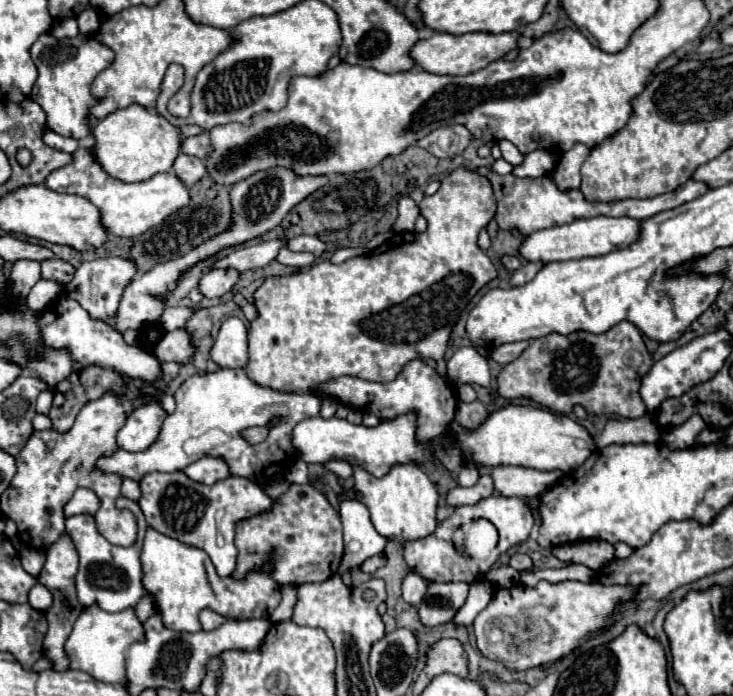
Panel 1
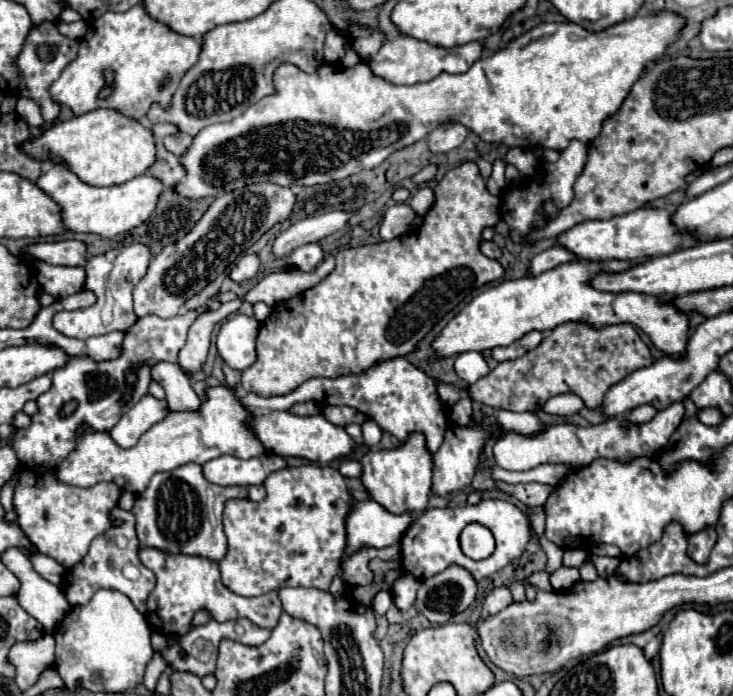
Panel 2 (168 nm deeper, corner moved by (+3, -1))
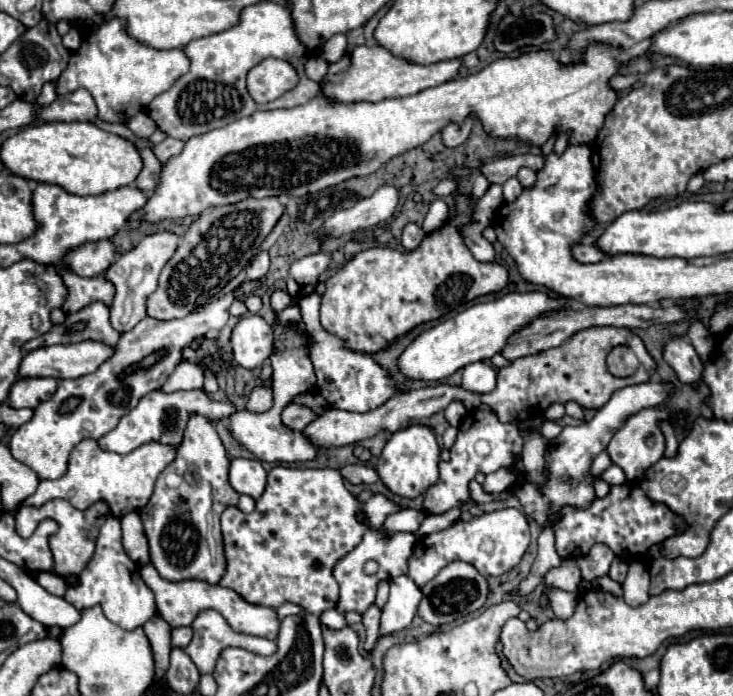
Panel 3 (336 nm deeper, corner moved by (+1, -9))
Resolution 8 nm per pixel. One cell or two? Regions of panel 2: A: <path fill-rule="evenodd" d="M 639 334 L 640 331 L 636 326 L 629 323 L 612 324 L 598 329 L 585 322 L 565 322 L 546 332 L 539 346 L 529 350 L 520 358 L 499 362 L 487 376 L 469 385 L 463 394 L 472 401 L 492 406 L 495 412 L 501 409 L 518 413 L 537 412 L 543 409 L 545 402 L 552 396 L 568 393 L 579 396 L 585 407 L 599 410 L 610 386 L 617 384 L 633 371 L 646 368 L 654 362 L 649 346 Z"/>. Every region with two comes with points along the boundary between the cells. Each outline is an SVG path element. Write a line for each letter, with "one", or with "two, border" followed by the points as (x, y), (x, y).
A: one

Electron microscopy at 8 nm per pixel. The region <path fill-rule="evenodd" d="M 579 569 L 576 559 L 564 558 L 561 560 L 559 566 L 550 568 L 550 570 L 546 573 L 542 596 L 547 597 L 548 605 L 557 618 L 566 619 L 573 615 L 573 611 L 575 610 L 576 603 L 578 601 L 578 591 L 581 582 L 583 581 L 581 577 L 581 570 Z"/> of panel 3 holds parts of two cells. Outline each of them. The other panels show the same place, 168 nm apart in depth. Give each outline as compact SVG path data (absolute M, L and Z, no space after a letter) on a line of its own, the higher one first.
M564 558L559 566L550 568L544 578L545 586L560 588L563 591L578 593L582 577L576 559Z
M544 586L542 593L542 596L547 597L548 605L557 618L566 619L573 615L578 601L578 593L563 591L552 586Z

